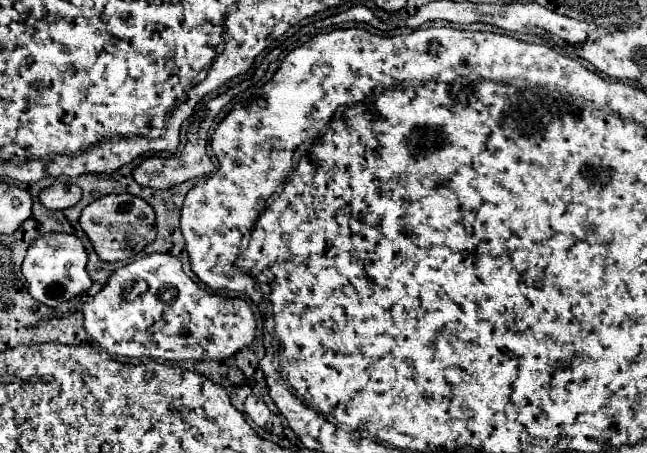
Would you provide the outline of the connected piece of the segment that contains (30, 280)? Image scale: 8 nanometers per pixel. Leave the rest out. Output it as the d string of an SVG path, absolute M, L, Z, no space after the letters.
M46 233L46 235L34 239L30 243L24 263L22 263L22 275L26 277L28 293L36 301L40 301L48 307L58 307L60 303L64 303L80 293L86 293L92 287L92 279L86 271L86 263L88 263L88 253L76 235Z

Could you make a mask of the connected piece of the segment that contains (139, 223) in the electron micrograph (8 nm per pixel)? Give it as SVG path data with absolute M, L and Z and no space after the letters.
M130 193L104 195L84 207L80 227L94 245L94 251L102 261L124 261L140 253L156 237L154 209L140 197Z

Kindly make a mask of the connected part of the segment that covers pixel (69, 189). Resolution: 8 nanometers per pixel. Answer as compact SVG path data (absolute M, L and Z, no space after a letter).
M54 183L46 187L40 193L40 203L48 209L68 209L76 205L82 197L82 191L78 185L68 185L68 183Z

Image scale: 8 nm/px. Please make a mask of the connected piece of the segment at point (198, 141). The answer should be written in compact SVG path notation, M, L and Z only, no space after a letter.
M198 125L188 133L188 143L180 155L174 157L148 157L132 173L136 183L152 189L170 189L194 177L210 175L214 163L206 153L206 135L210 125Z

